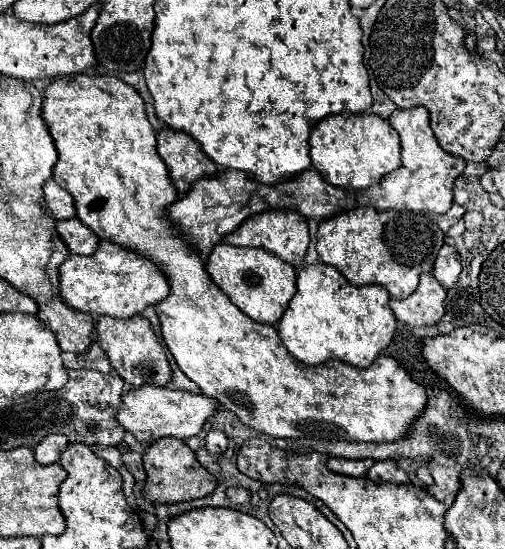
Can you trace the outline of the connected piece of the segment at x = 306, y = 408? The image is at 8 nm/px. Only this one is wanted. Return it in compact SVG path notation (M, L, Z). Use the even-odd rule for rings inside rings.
M76 74L58 78L44 92L42 116L58 150L54 180L72 194L76 216L92 228L98 238L150 258L160 264L160 272L166 274L170 294L154 306L160 318L162 338L178 368L200 386L204 396L216 398L222 408L232 410L244 424L274 438L304 436L346 442L392 442L406 436L410 422L416 420L414 416L420 416L426 404L426 390L416 384L392 356L382 354L368 368L356 368L340 360L306 366L284 348L272 324L260 324L248 318L214 284L196 248L184 240L178 226L166 216L166 208L178 200L178 192L170 180L168 166L160 160L156 150L156 132L146 118L144 100L132 86L112 76Z

